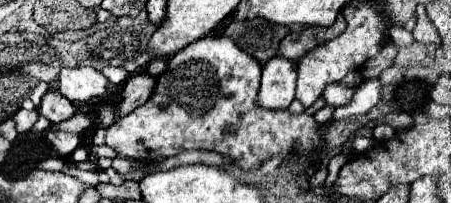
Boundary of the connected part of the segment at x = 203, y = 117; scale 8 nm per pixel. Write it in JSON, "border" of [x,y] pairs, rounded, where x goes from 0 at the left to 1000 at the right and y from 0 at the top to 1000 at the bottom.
{"border":[[[450,182],[441,202],[428,202],[392,271],[384,271],[370,340],[348,389],[348,438],[339,478],[237,635],[237,714],[251,724],[264,773],[335,793],[392,764],[410,734],[459,734],[517,773],[521,813],[530,813],[534,833],[574,823],[583,793],[614,754],[694,754],[694,734],[703,734],[703,675],[712,675],[712,635],[698,586],[676,557],[645,567],[636,537],[605,547],[570,527],[565,488],[574,448],[574,399],[579,320],[561,281],[539,261],[512,192]]]}

